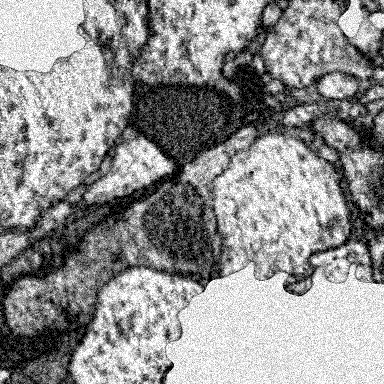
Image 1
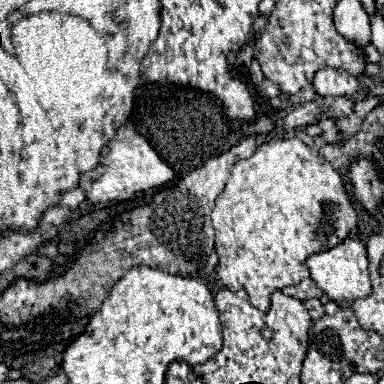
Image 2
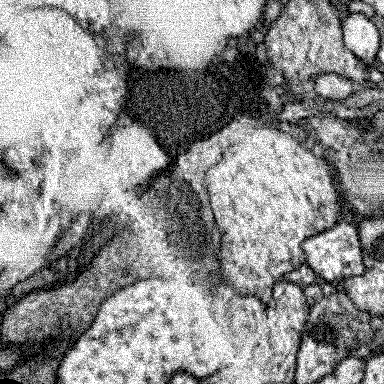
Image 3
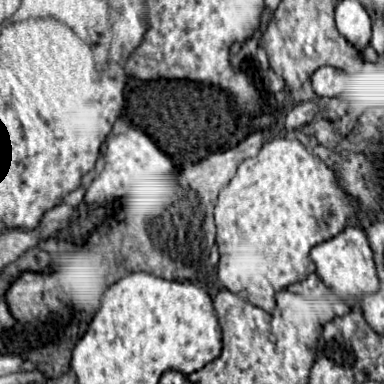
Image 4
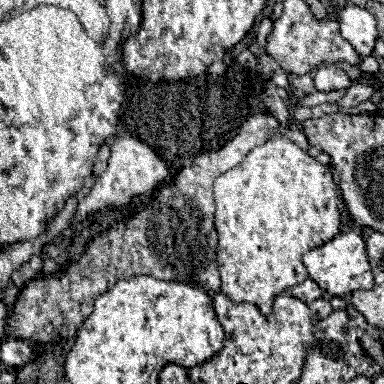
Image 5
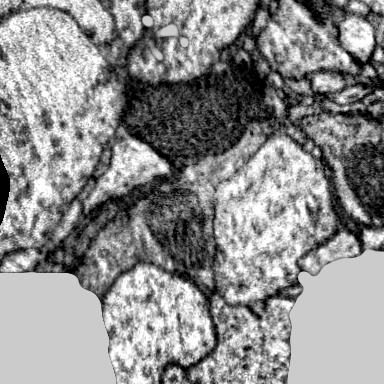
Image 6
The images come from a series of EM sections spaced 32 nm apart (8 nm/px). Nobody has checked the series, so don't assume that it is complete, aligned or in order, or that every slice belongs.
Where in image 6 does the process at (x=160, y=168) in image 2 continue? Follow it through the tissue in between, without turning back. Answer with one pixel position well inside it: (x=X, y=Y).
(x=134, y=165)

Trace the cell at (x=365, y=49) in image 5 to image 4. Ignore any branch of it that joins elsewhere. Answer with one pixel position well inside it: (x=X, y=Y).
(x=352, y=20)

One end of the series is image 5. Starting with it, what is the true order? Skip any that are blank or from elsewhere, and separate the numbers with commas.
5, 6, 3, 1, 4, 2

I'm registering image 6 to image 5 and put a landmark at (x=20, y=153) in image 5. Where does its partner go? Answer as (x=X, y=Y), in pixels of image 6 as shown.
(x=28, y=158)

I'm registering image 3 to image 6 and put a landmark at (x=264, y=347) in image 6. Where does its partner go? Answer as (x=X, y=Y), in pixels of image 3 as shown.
(x=271, y=342)

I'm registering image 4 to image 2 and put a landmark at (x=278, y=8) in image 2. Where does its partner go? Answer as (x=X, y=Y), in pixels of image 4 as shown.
(x=284, y=1)

